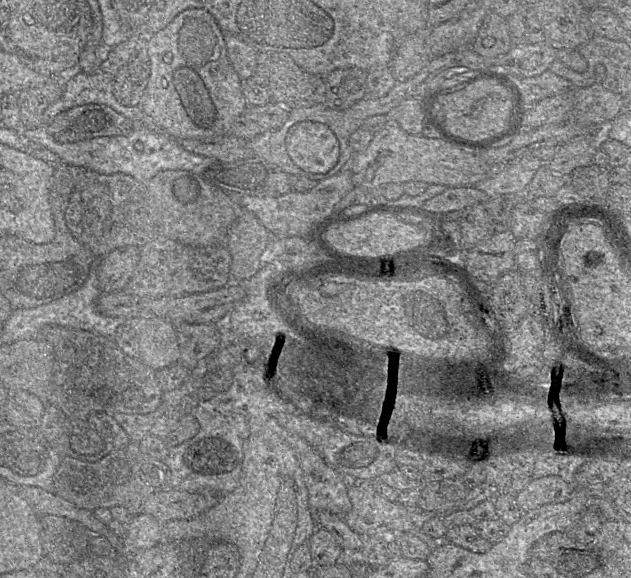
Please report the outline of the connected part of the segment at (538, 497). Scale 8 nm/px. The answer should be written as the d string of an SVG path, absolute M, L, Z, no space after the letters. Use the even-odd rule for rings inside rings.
M548 475L532 479L524 489L515 493L515 497L521 509L528 511L547 503L565 502L575 491L573 483L566 482L558 475Z

